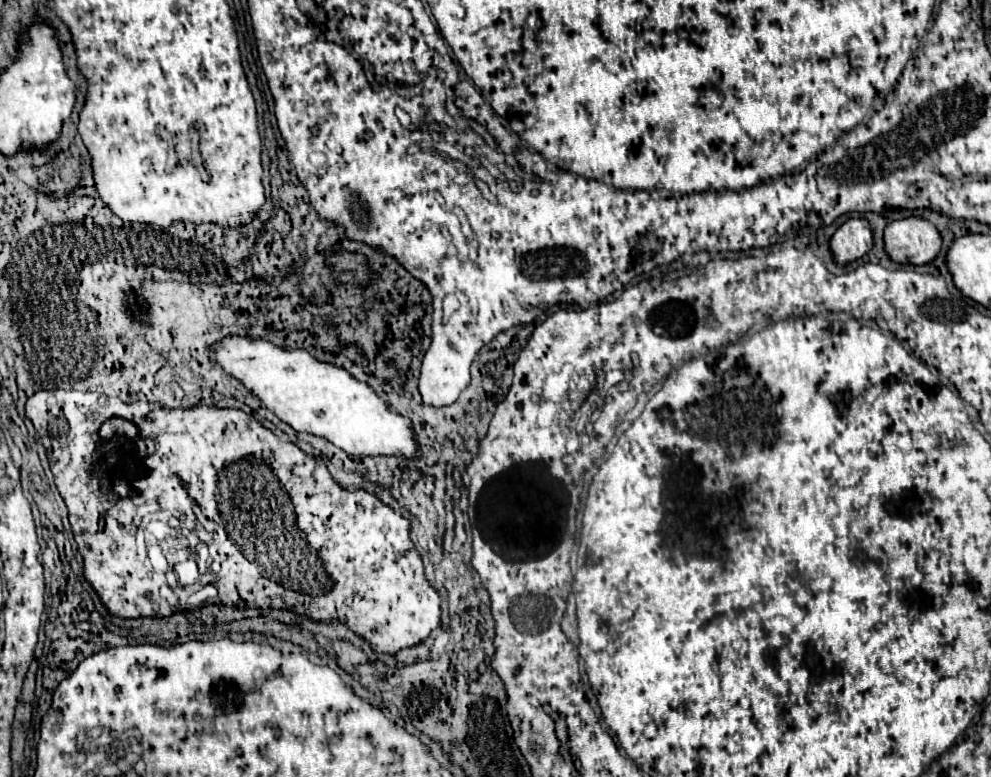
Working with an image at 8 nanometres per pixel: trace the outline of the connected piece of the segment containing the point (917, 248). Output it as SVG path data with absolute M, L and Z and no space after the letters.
M905 217L885 227L883 243L891 261L925 265L941 251L941 233L921 217Z

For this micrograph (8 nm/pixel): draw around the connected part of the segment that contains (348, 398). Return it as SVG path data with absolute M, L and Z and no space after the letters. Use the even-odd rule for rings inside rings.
M225 335L213 347L209 347L213 363L217 363L225 373L239 379L253 395L257 395L263 405L273 411L281 421L291 425L295 431L307 431L323 437L351 455L399 455L405 459L419 459L421 447L413 431L409 417L391 413L389 405L377 397L371 385L357 381L349 371L315 359L307 349L285 349L267 339L247 337L247 335Z

